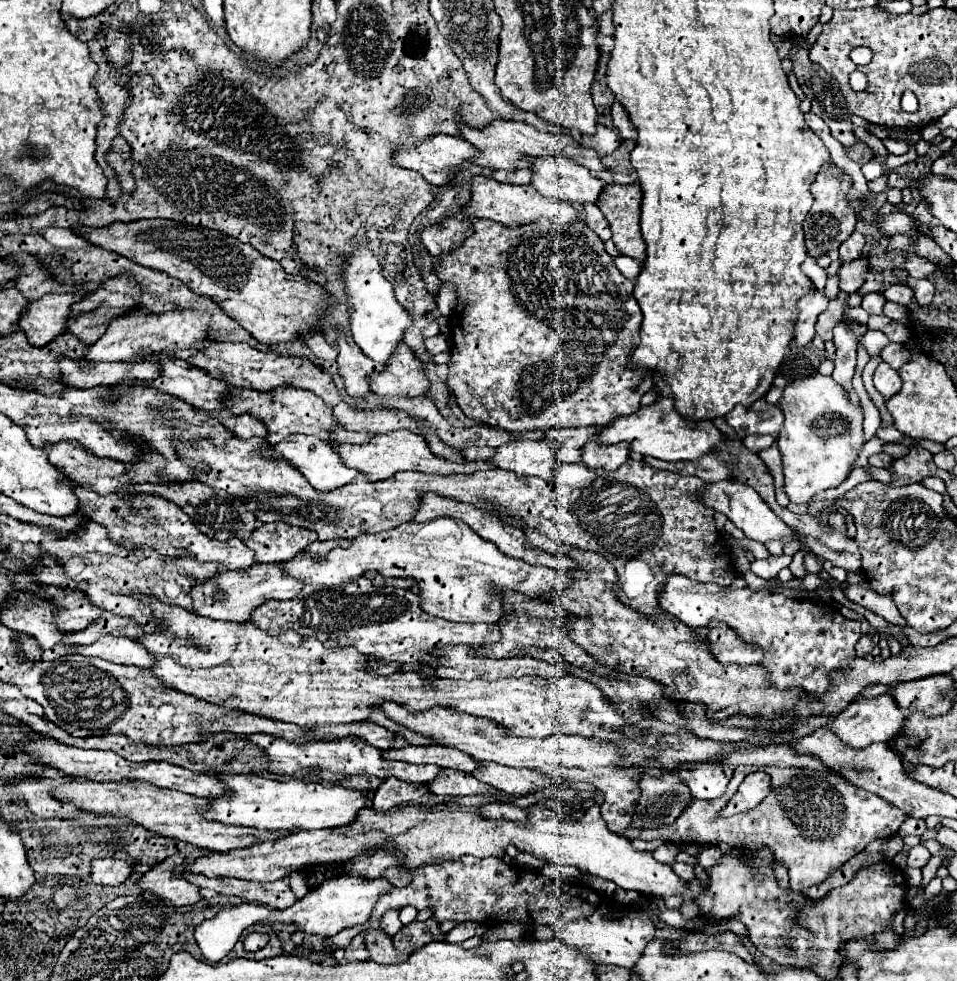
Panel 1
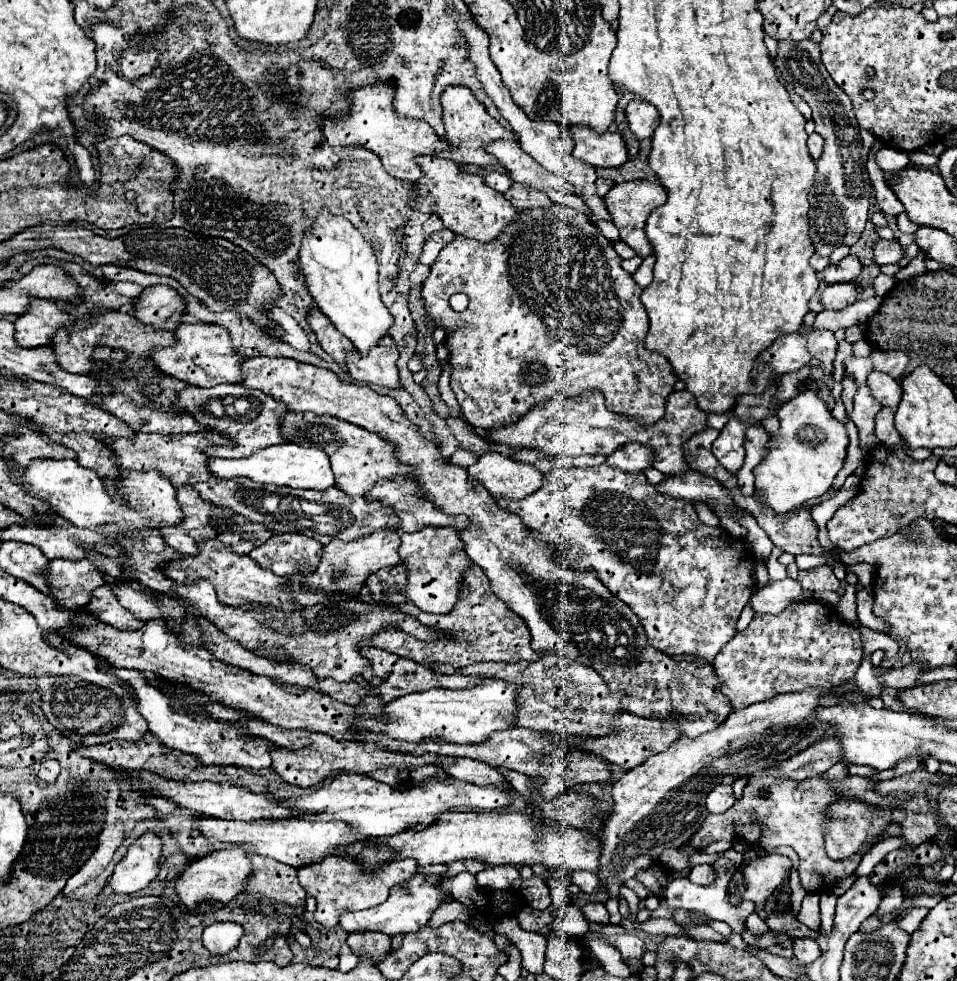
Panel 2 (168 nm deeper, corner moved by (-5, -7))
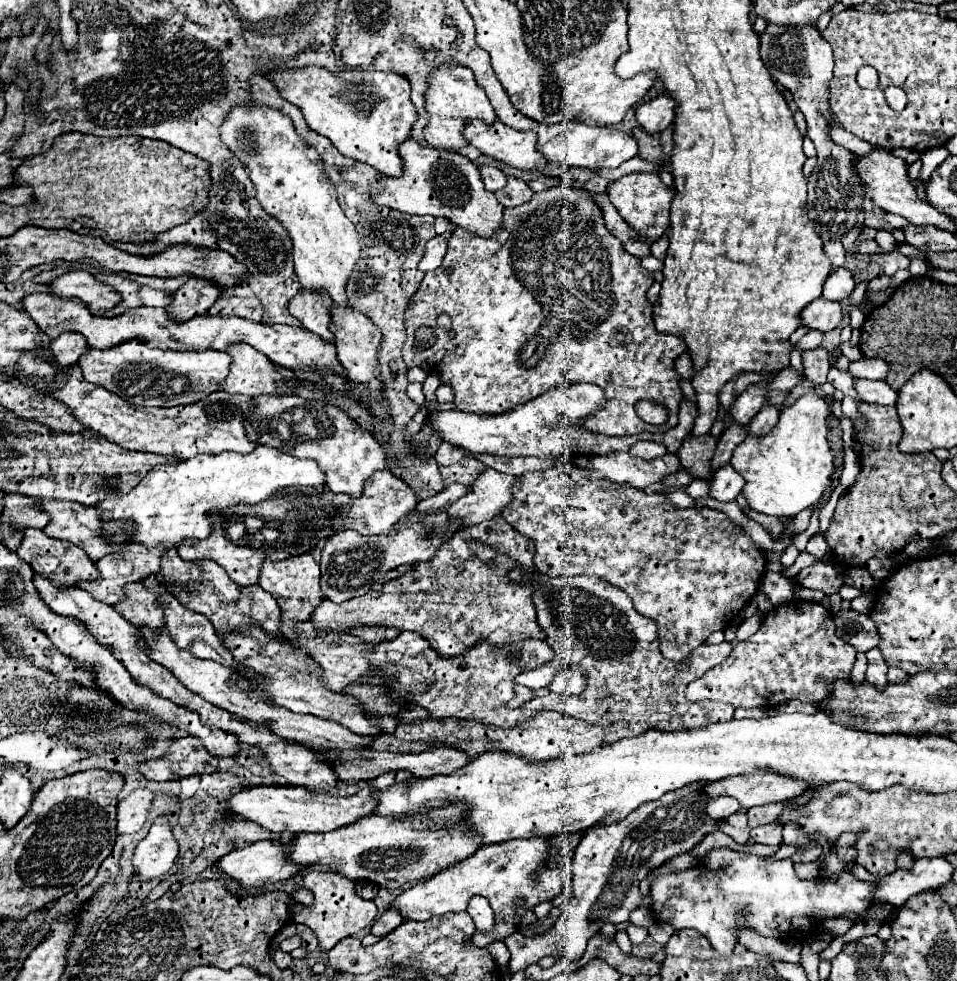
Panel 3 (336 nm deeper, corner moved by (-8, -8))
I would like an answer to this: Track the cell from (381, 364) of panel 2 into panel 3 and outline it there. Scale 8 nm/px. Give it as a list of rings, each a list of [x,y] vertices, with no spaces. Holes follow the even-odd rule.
[[[333,303],[331,307],[331,331],[335,335],[335,347],[337,347],[337,359],[347,371],[347,377],[355,383],[367,383],[371,379],[379,377],[379,367],[375,367],[375,353],[379,353],[381,343],[381,331],[359,311],[355,309],[343,309]]]

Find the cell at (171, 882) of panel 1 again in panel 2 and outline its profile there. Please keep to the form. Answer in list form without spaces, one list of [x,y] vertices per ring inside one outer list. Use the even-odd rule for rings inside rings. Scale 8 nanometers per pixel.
[[[232,846],[228,850],[216,850],[212,854],[206,854],[202,858],[196,858],[182,874],[176,878],[174,890],[180,902],[188,910],[196,910],[202,902],[222,902],[228,904],[232,898],[236,898],[246,884],[246,878],[250,876],[252,864],[246,856],[246,852],[238,846]]]

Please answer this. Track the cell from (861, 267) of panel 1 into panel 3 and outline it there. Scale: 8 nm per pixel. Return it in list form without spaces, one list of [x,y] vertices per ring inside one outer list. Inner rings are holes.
[[[819,297],[801,311],[801,327],[811,331],[831,331],[841,323],[841,303],[827,303]]]

